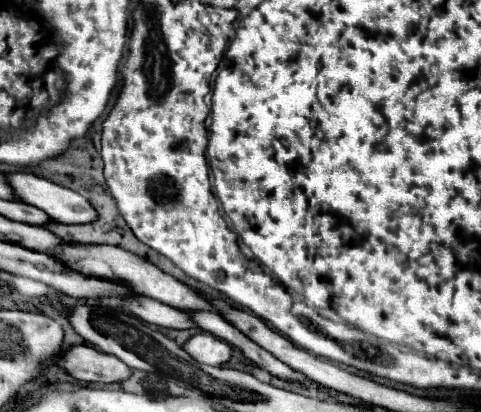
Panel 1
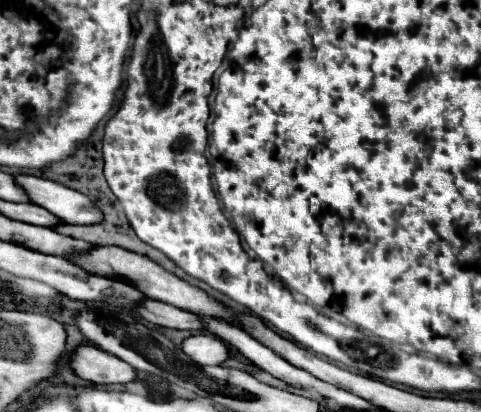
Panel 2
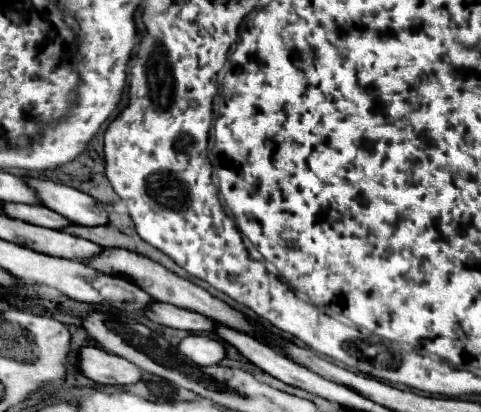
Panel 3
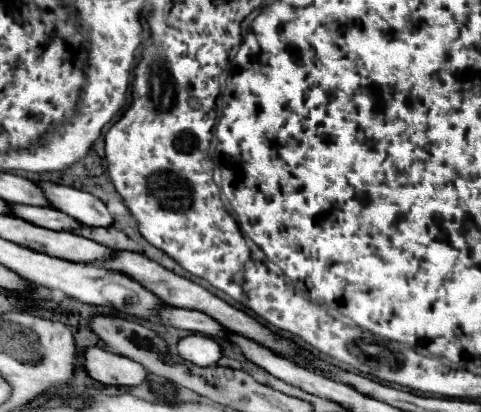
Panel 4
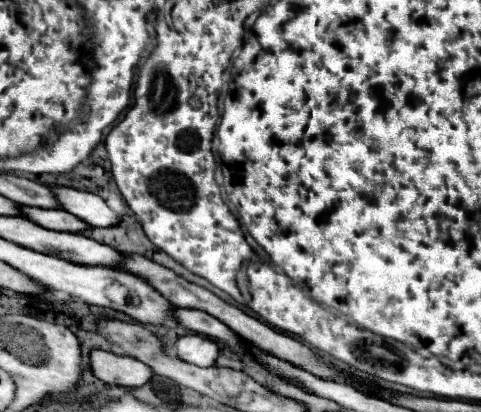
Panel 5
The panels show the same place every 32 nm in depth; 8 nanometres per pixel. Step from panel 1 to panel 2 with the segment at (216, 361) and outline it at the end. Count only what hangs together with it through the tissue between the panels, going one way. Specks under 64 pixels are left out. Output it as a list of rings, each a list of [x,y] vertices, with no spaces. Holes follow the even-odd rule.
[[[200,332],[196,336],[190,336],[182,342],[180,346],[192,360],[196,360],[196,364],[208,364],[208,366],[216,366],[222,364],[224,360],[228,360],[228,344],[224,344],[220,338],[208,334],[208,332]]]

